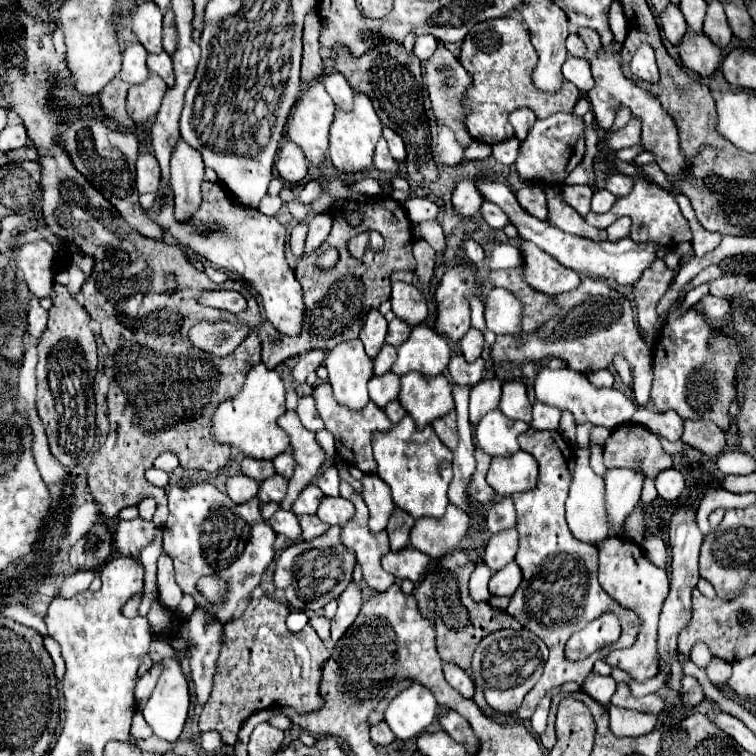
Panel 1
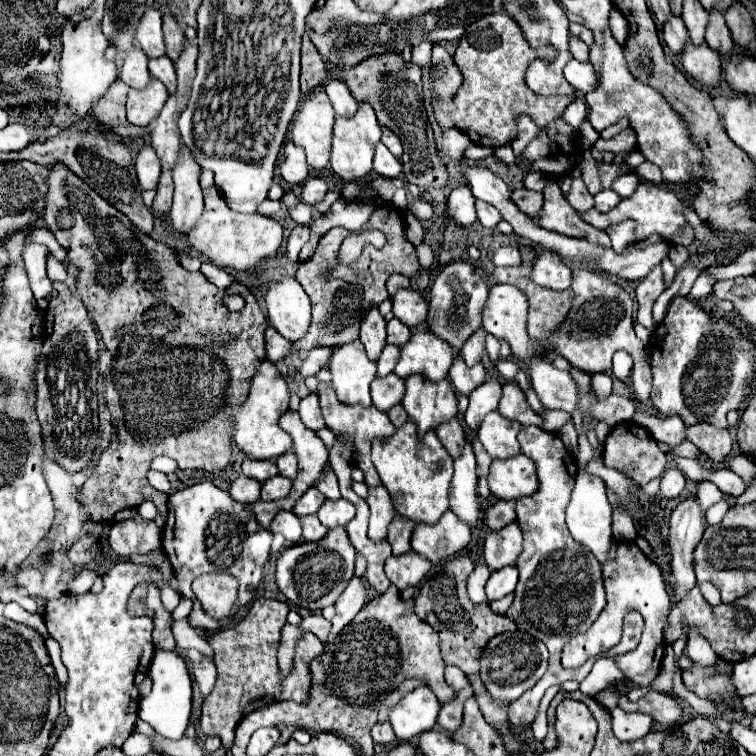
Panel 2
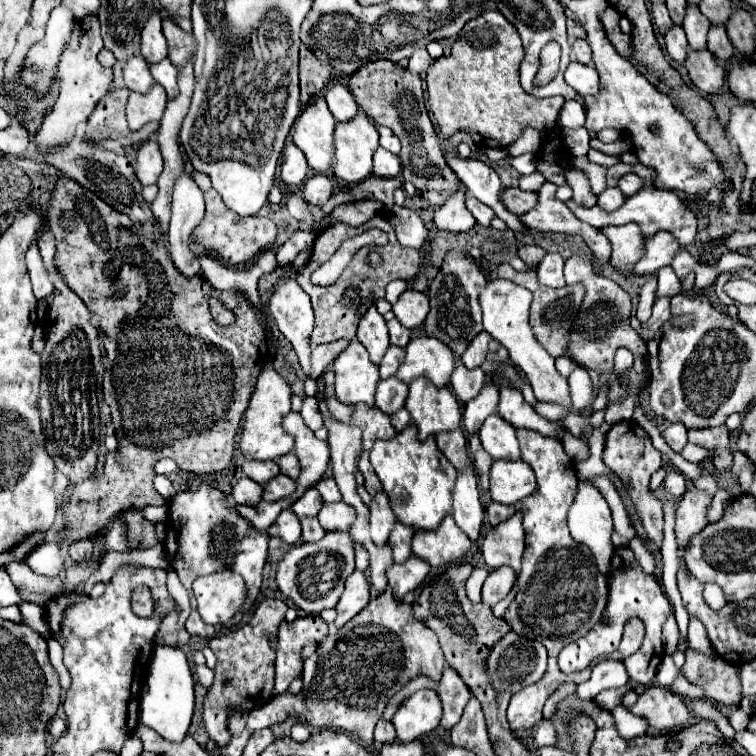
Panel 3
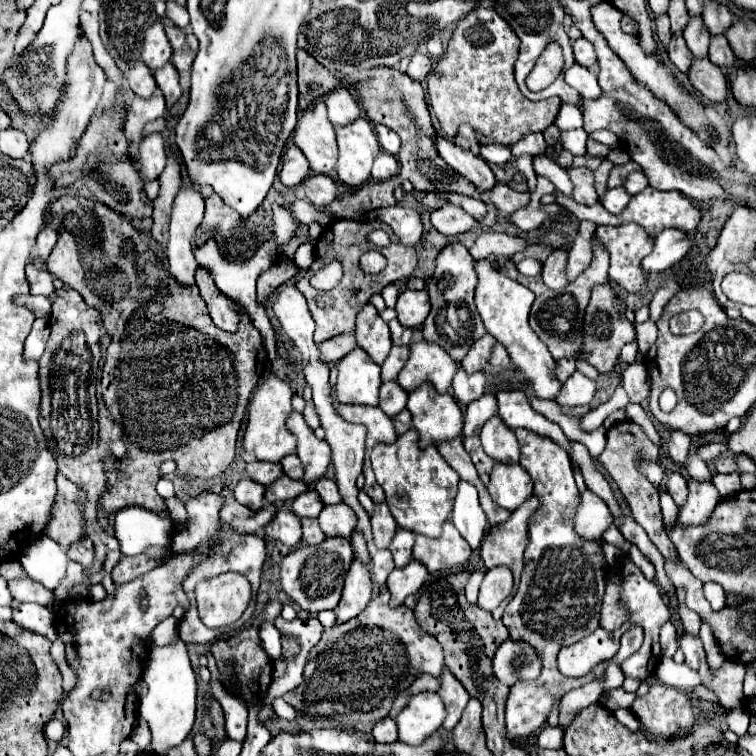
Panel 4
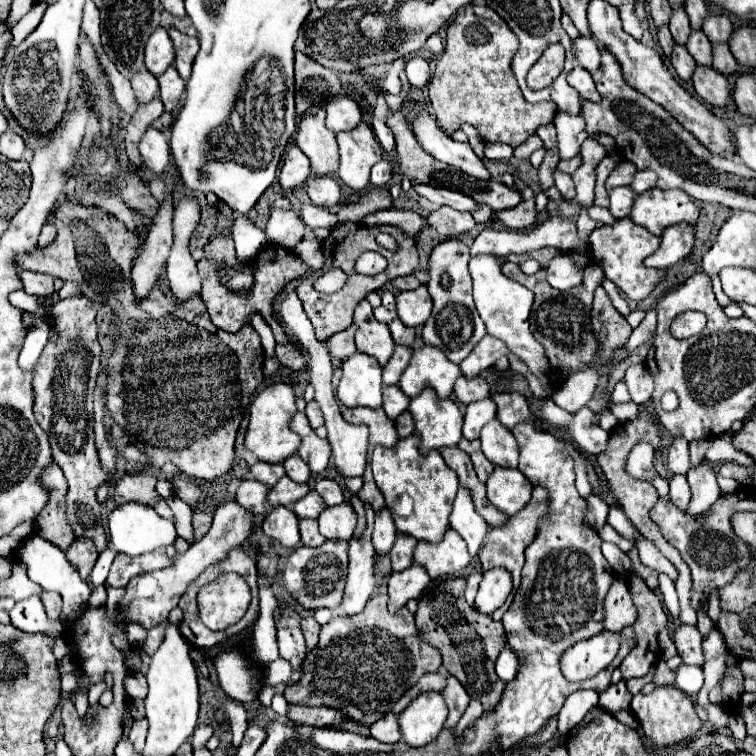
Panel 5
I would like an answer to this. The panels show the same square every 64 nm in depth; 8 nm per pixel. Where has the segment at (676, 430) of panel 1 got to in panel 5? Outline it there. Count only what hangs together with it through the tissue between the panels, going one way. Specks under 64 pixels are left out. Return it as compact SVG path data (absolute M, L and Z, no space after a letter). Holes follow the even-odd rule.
M674 438L670 452L668 452L668 470L672 474L686 474L690 470L690 460L688 460L688 442Z

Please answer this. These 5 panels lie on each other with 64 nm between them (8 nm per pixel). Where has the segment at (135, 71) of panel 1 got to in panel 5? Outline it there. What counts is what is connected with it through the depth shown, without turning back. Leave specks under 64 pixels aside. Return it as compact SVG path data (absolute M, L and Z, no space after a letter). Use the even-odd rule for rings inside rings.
M148 70L136 72L136 76L132 76L130 82L132 82L132 90L136 92L138 102L150 102L158 94L158 80Z

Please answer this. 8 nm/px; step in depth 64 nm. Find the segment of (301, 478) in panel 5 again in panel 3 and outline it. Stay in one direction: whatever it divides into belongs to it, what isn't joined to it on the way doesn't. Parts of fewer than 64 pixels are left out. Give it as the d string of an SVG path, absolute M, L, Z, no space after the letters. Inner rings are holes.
M294 452L284 454L284 458L278 458L276 464L280 466L280 472L282 472L284 476L288 476L288 478L292 478L292 480L298 478L298 474L300 474L300 464L298 464L298 458L296 458Z

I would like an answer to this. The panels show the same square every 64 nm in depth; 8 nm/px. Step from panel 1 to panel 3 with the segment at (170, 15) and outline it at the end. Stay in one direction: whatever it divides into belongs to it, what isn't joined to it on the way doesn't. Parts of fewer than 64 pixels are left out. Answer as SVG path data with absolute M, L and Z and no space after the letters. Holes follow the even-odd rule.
M164 10L160 12L162 16L162 30L168 40L168 58L172 60L174 66L184 66L190 54L194 52L194 38L186 34Z

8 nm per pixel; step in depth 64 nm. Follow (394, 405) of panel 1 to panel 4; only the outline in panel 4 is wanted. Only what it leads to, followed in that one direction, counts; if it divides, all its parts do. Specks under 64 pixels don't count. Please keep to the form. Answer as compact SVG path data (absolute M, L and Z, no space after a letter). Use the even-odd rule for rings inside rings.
M402 410L402 412L400 412L398 416L394 416L392 420L394 420L394 426L396 426L396 432L398 432L398 434L404 434L404 432L412 426L412 416L410 416L408 410Z

